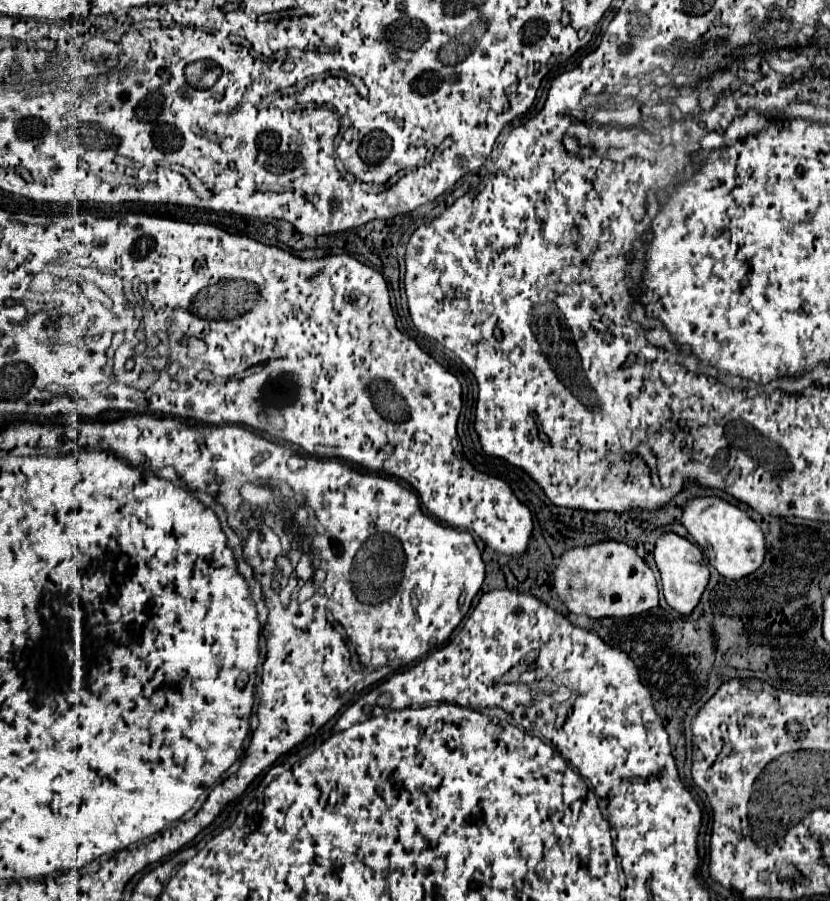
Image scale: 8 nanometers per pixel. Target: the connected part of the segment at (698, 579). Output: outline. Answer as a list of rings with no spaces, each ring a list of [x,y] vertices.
[[[664,534],[656,542],[656,550],[654,550],[654,560],[656,560],[658,570],[660,570],[664,598],[668,602],[668,606],[674,608],[682,616],[692,614],[692,610],[698,606],[698,602],[708,586],[708,580],[710,580],[708,566],[696,566],[696,560],[688,560],[688,554],[702,556],[694,544],[690,544],[686,538],[680,538],[676,534]]]

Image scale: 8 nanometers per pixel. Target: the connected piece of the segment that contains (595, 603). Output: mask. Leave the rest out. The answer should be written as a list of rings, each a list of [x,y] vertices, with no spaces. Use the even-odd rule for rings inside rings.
[[[600,542],[568,550],[556,564],[554,580],[560,600],[572,614],[586,614],[590,618],[624,618],[658,606],[658,586],[652,570],[636,550],[624,542]]]

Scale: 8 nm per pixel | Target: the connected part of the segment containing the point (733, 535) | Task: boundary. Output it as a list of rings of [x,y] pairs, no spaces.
[[[708,496],[690,500],[682,514],[682,526],[702,548],[704,556],[718,570],[718,574],[728,580],[740,580],[748,574],[754,574],[764,564],[766,540],[760,526],[738,506],[732,506],[722,498]]]

